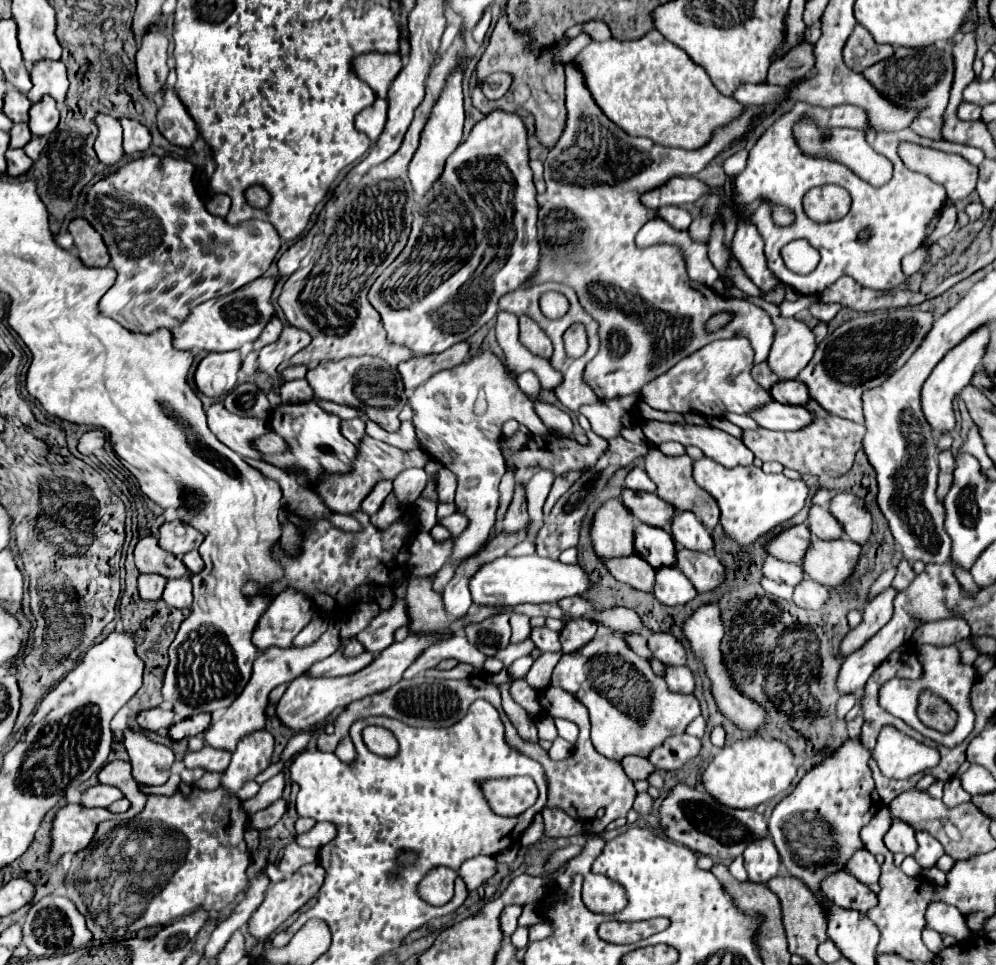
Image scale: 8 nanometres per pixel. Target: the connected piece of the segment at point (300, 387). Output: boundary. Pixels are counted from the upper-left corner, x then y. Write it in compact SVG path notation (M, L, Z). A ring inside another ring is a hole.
M306 378L286 382L279 391L282 402L307 401L314 398L314 392Z

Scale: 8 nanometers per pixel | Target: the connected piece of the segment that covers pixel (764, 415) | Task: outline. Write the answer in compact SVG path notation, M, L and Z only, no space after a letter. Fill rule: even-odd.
M780 402L766 404L766 408L752 412L750 416L768 430L802 430L814 420L814 416L804 406L790 406Z

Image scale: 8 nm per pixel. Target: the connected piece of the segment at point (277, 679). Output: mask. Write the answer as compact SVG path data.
M332 620L328 630L312 644L304 646L304 648L296 648L296 646L290 646L290 648L268 648L264 650L258 660L254 662L254 672L252 672L252 678L250 682L246 684L244 692L232 702L232 706L226 710L226 714L222 716L220 722L214 722L212 728L208 728L208 732L204 732L204 740L208 746L216 748L216 750L226 750L226 752L234 752L236 750L236 744L248 736L248 734L254 734L258 730L264 730L266 728L266 706L268 706L268 694L280 686L280 684L286 684L286 682L292 682L294 678L302 676L314 662L320 662L328 656L332 656L336 652L336 648L340 646L338 642L338 630L340 630L340 620Z

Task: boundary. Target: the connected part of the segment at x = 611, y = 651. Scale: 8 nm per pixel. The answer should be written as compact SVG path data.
M598 634L580 650L562 654L552 672L552 686L574 694L588 708L594 748L616 760L626 754L648 756L656 744L672 734L682 734L700 716L700 704L694 696L670 692L666 680L652 672L650 662L634 654L626 640L616 634Z

